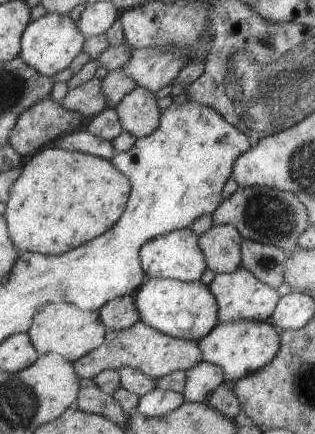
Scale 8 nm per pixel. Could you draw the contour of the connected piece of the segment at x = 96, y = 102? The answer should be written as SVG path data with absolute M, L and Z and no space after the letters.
M93 77L78 87L69 88L60 103L69 111L77 111L84 119L89 115L98 115L105 109L101 79Z

